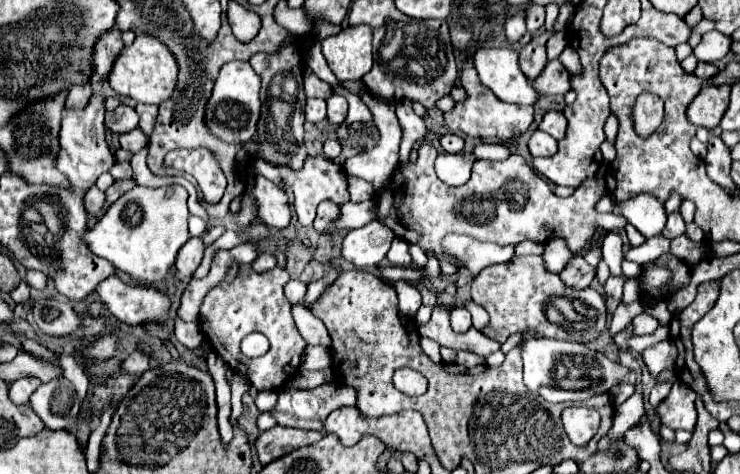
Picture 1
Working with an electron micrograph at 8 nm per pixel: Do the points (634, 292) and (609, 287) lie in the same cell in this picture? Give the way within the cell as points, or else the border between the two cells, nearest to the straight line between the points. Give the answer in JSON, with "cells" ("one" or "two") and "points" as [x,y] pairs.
{"cells":"two","points":[[622,301],[625,277]]}

